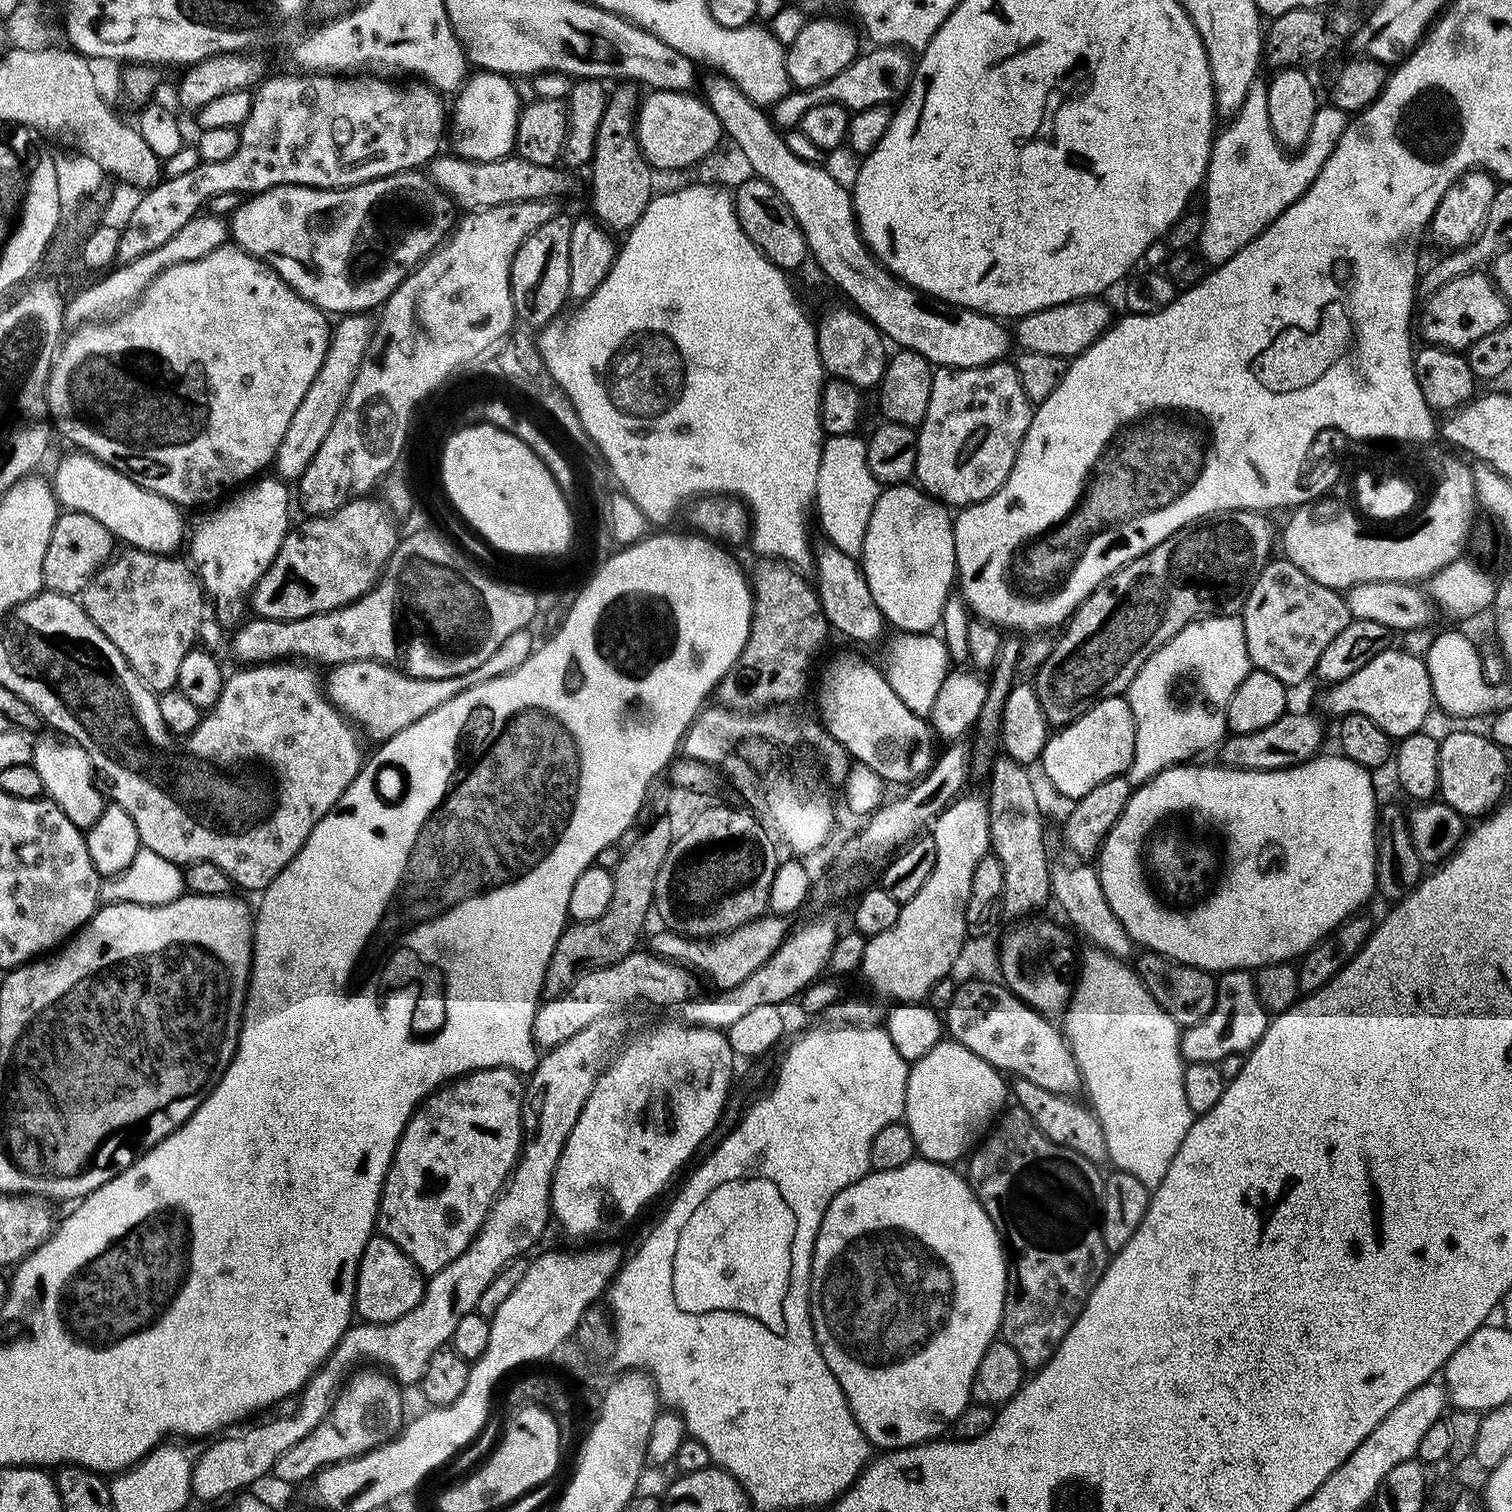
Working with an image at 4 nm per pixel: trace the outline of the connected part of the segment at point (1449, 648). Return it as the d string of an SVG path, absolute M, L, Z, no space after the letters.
M1444 632L1441 636L1438 634L1432 636L1432 645L1428 647L1426 653L1426 663L1428 665L1428 673L1430 674L1430 682L1432 683L1432 699L1448 716L1485 716L1485 718L1491 717L1494 713L1494 707L1492 707L1492 690L1494 688L1494 683L1490 679L1489 673L1484 671L1484 661L1482 659L1481 652L1479 653L1475 646L1467 640L1460 632Z

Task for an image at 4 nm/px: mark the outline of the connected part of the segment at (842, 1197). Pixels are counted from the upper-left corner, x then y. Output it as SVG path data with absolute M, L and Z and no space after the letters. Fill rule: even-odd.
M913 1158L906 1166L898 1166L898 1170L869 1171L867 1176L846 1186L833 1198L824 1211L816 1235L816 1245L812 1251L812 1283L808 1294L812 1309L812 1329L822 1358L826 1358L826 1366L830 1366L834 1378L838 1378L838 1386L842 1386L842 1394L846 1394L846 1402L854 1414L857 1426L866 1434L868 1443L880 1450L912 1448L915 1444L927 1444L943 1437L951 1429L958 1414L962 1414L962 1410L972 1400L972 1383L978 1362L982 1362L982 1354L986 1354L1000 1330L1010 1271L1006 1248L994 1222L976 1201L972 1185L961 1173L959 1176L951 1170L947 1163Z

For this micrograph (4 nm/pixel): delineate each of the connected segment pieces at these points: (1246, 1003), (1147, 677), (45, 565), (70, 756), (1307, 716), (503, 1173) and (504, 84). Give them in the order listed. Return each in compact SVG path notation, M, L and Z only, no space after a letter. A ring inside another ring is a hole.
M1235 968L1234 971L1221 975L1216 986L1216 1001L1214 1010L1202 1022L1184 1028L1180 1038L1180 1054L1188 1064L1210 1063L1219 1065L1222 1058L1227 1056L1244 1056L1256 1047L1264 1036L1270 1023L1270 1013L1264 1009L1260 992L1256 989L1256 978L1251 971Z
M1217 614L1203 620L1193 620L1157 652L1150 654L1126 693L1136 723L1134 758L1126 773L1129 783L1139 786L1167 768L1191 761L1207 748L1215 749L1228 732L1230 698L1234 698L1234 690L1238 690L1242 678L1246 678L1249 671L1244 622L1236 614Z
M61 511L54 524L54 534L50 534L50 546L46 546L46 558L42 562L44 588L71 597L83 593L93 576L113 559L112 544L112 532L106 530L98 518L90 518L90 514L81 512Z
M45 732L46 734L34 738L32 742L32 760L31 763L37 773L41 775L45 795L54 801L64 814L81 830L87 830L92 827L94 822L101 816L106 807L106 801L103 800L98 784L98 776L86 750L82 750L76 744L65 742L55 733Z
M1289 710L1278 718L1278 722L1270 722L1270 726L1262 726L1262 730L1254 730L1250 734L1232 734L1219 745L1219 763L1226 768L1236 768L1239 772L1273 772L1279 768L1292 768L1296 764L1305 764L1321 751L1320 743L1324 740L1324 724L1316 716L1308 712Z
M484 1068L437 1088L406 1122L382 1186L376 1228L421 1272L442 1270L461 1256L480 1233L488 1211L520 1159L523 1101L524 1084L517 1073L510 1068Z
M475 71L469 75L455 95L456 102L454 110L450 112L448 124L448 142L452 144L453 153L466 160L474 161L496 161L503 160L511 155L515 149L517 118L522 107L522 100L519 100L513 81L497 72Z

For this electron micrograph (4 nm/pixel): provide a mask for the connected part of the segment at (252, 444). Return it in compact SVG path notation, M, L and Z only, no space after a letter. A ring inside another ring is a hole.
M235 246L215 248L202 258L165 268L152 279L139 299L127 310L103 322L89 322L69 331L53 359L52 372L48 375L48 415L55 431L59 435L61 432L72 446L126 474L126 478L138 482L138 486L154 494L162 494L162 498L185 509L192 508L195 504L215 505L225 495L223 492L227 488L235 489L259 477L262 472L260 468L267 464L269 467L275 461L282 434L286 434L286 426L290 426L294 410L298 410L314 378L318 378L318 370L322 370L328 344L332 341L332 328L328 320L329 317L322 309L299 296L264 261L248 252L241 252Z

